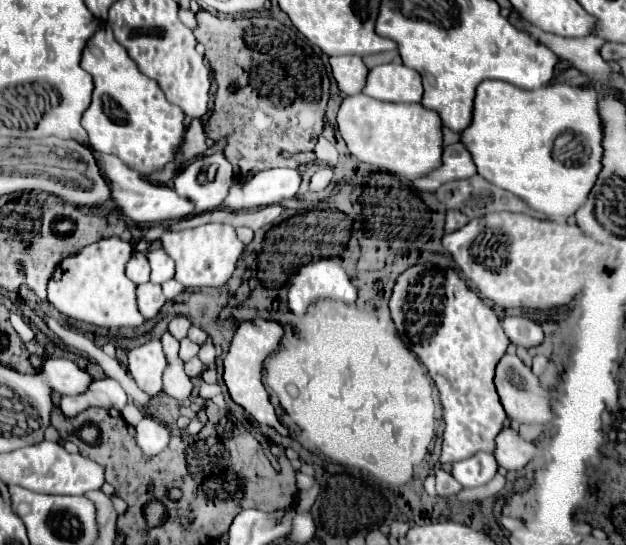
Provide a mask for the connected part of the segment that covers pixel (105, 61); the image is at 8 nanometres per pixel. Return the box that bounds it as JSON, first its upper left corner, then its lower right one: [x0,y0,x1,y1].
[80,19,182,175]

